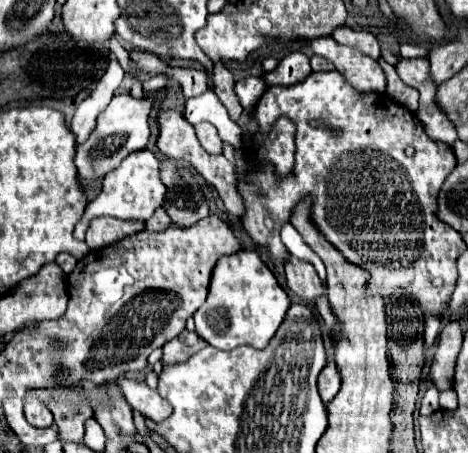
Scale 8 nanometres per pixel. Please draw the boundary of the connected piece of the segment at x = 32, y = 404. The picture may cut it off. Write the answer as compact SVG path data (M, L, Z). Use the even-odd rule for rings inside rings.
M33 390L25 396L25 418L31 426L37 426L37 428L49 428L53 424L53 414L37 398L37 394Z

